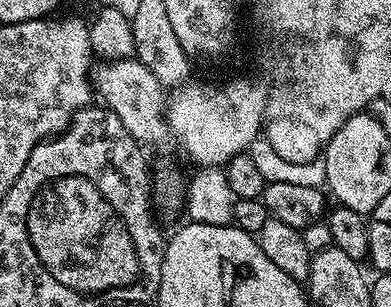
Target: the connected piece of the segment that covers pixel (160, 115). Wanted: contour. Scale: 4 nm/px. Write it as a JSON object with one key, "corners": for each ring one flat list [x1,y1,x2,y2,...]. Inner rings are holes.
{"corners":[[137,58,102,61,92,69,91,82,96,92,103,98,102,103,117,114,126,132,136,141,149,148,159,145,170,137,166,121,166,91,146,64]]}

